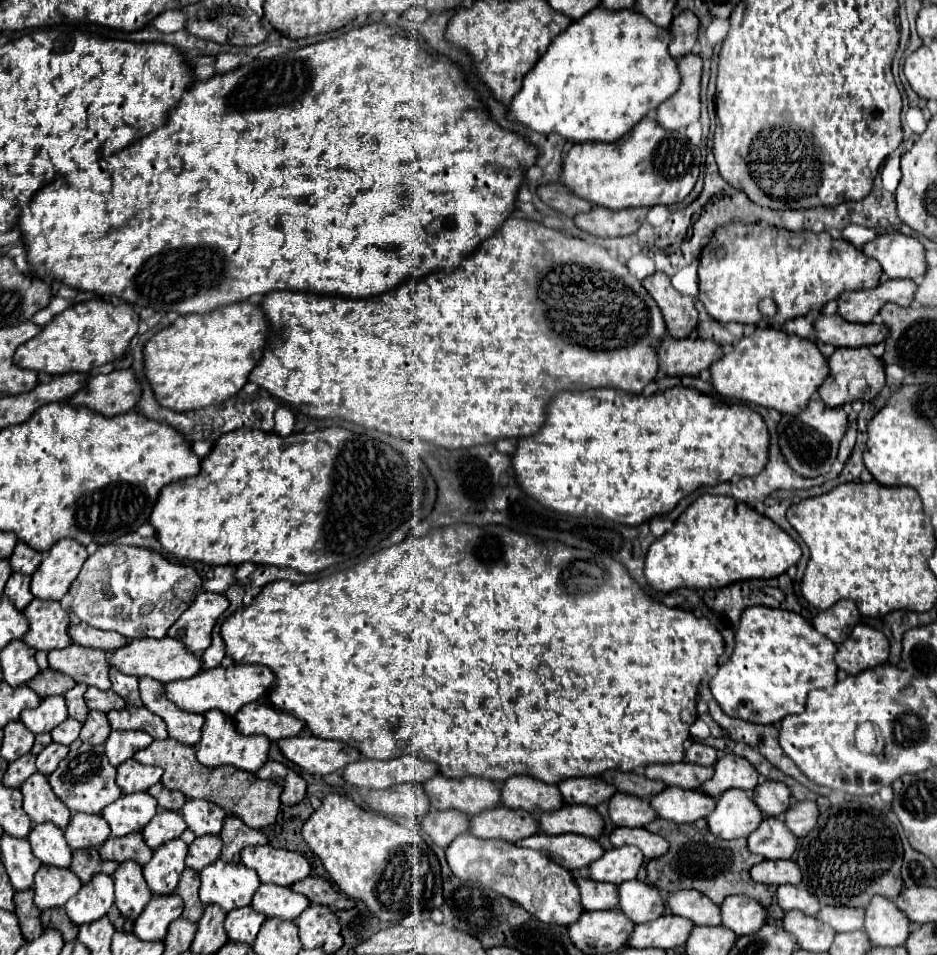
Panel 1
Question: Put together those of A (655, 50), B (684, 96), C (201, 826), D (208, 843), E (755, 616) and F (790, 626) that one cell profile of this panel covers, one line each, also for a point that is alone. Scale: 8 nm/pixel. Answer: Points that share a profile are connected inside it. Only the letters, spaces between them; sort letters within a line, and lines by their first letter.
A
B
C
D
E F

